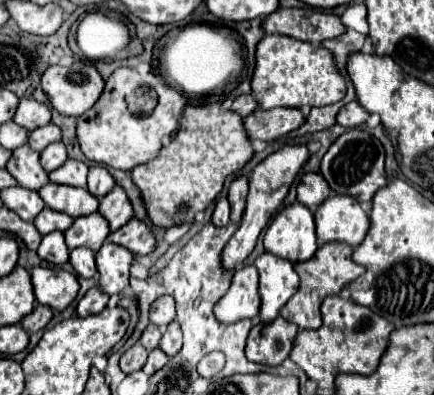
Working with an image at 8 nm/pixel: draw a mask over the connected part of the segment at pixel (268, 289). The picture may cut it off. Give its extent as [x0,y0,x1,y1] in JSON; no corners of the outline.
[255,253,299,323]

